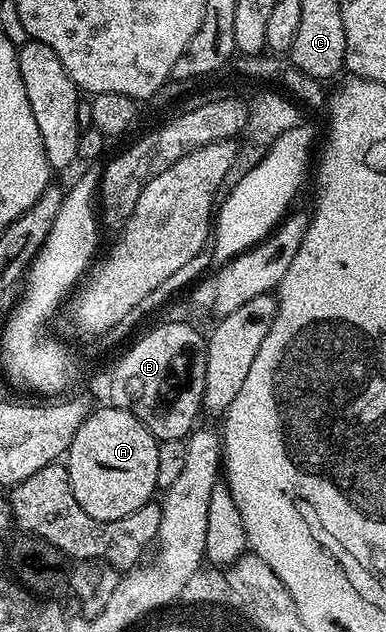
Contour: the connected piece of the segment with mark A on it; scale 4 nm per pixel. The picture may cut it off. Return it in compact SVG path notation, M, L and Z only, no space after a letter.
M114 406L106 407L99 408L96 412L95 409L88 411L85 422L81 422L77 434L73 434L73 442L66 450L65 467L69 474L69 486L73 486L73 498L77 498L77 502L81 505L81 510L85 510L85 514L89 514L89 518L94 520L126 520L134 517L141 510L141 506L152 503L154 496L151 495L157 492L159 488L159 483L157 482L157 450L159 449L160 441L156 440L154 434L129 410Z

